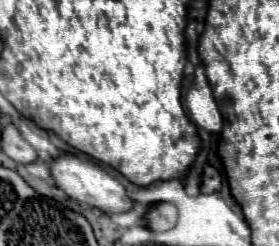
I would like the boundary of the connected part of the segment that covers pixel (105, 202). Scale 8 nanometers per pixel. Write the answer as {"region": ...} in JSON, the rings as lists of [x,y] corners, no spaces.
{"region":[[[61,154],[61,156],[55,156],[53,162],[51,162],[51,176],[55,180],[55,186],[59,190],[63,190],[71,200],[75,202],[83,202],[87,206],[93,206],[93,208],[99,208],[103,212],[125,212],[131,208],[131,200],[129,196],[125,194],[125,188],[115,180],[111,178],[103,168],[99,168],[97,164],[91,164],[91,162],[81,162],[77,156],[73,154]]]}

